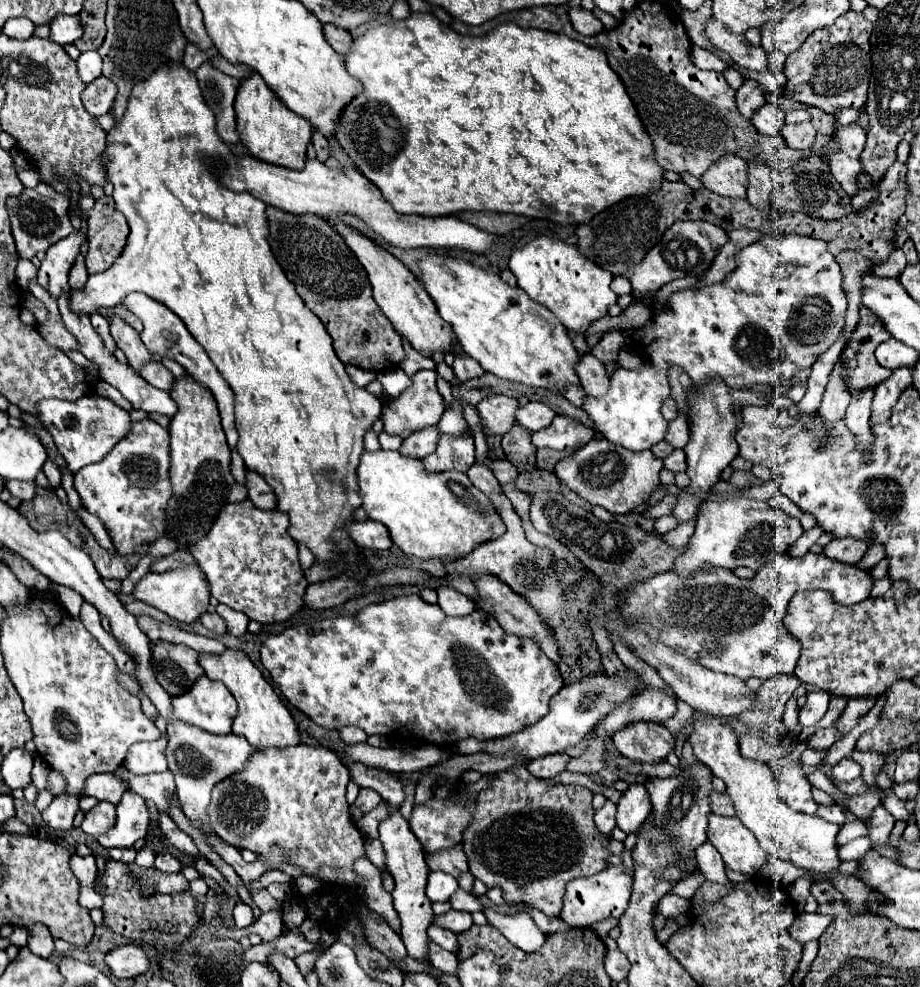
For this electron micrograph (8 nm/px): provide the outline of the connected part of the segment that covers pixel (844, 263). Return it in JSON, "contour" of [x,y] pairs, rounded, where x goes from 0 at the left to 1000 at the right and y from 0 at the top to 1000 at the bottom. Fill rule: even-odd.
{"contour":[[[914,255],[908,259],[908,265],[912,267],[914,276],[916,276],[916,292],[918,292],[918,300],[923,304],[921,310],[921,320],[918,320],[918,332],[916,332],[916,340],[918,347],[923,347],[923,340],[927,338],[927,334],[934,328],[934,308],[936,308],[936,280],[940,276],[947,276],[949,267],[945,267],[945,263],[940,263],[940,259],[936,259],[934,255]]]}

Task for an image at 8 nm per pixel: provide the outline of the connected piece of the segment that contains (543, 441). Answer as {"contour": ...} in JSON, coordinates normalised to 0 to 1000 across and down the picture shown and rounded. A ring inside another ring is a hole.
{"contour":[[[603,421],[595,434],[579,438],[579,450],[584,454],[601,454],[601,456],[632,454],[642,444],[645,444],[645,438],[638,432],[616,421]]]}

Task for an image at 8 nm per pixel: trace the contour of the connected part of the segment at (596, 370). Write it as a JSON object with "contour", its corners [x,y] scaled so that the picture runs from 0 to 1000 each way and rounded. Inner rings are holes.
{"contour":[[[636,359],[627,369],[627,379],[634,395],[640,401],[655,401],[662,395],[662,379],[658,371],[642,359]]]}

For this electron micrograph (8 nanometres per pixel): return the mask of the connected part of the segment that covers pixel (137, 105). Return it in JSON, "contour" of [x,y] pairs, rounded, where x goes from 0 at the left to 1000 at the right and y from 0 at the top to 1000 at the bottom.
{"contour":[[[184,65],[184,67],[177,67],[171,73],[166,73],[155,85],[149,85],[145,89],[142,97],[140,97],[140,105],[138,105],[138,111],[136,111],[132,124],[123,132],[116,134],[116,156],[118,156],[116,174],[118,174],[118,180],[125,188],[125,193],[123,193],[125,211],[136,219],[136,223],[142,231],[142,237],[140,237],[140,245],[138,245],[134,257],[125,263],[125,267],[118,274],[97,280],[92,292],[75,296],[75,302],[77,302],[75,312],[84,314],[84,316],[101,318],[108,312],[123,312],[123,310],[132,308],[132,304],[140,296],[155,296],[155,298],[164,300],[166,304],[184,310],[199,324],[199,328],[210,338],[210,342],[223,353],[225,361],[229,363],[229,367],[234,369],[234,373],[238,375],[242,385],[253,395],[253,399],[255,399],[255,430],[258,430],[258,438],[260,438],[258,458],[262,460],[268,476],[277,476],[279,480],[284,480],[290,486],[292,492],[299,494],[297,498],[301,503],[301,517],[310,519],[314,523],[314,529],[316,529],[314,531],[314,543],[318,543],[318,547],[323,551],[332,551],[340,559],[342,571],[358,573],[358,580],[362,580],[364,584],[379,582],[382,575],[386,571],[390,571],[390,555],[379,545],[375,531],[384,529],[384,519],[386,519],[386,515],[392,513],[390,490],[388,490],[388,472],[390,472],[390,464],[395,460],[395,442],[414,419],[414,405],[408,403],[397,393],[390,393],[388,389],[382,387],[382,383],[375,375],[375,369],[371,369],[371,365],[362,357],[358,336],[353,334],[349,324],[345,324],[345,320],[340,320],[340,316],[336,316],[336,312],[332,312],[327,300],[318,292],[318,286],[310,280],[308,272],[299,263],[299,259],[292,251],[292,245],[290,245],[292,235],[290,235],[288,205],[284,205],[284,203],[279,203],[277,199],[271,199],[271,197],[251,195],[236,182],[236,178],[229,170],[229,164],[232,162],[251,164],[253,154],[247,150],[247,146],[234,134],[234,116],[223,105],[212,75],[203,73],[199,69],[199,65]]]}

